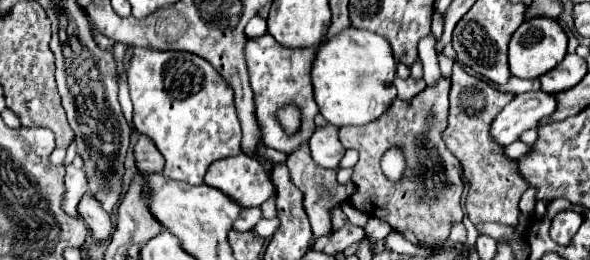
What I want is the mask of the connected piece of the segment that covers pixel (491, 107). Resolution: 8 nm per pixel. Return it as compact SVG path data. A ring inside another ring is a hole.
M457 62L453 64L451 74L451 108L449 108L449 126L443 134L447 148L457 156L463 166L463 174L469 180L469 192L465 198L467 216L473 224L479 222L501 222L509 226L517 226L519 216L519 200L525 192L527 184L521 178L515 160L503 156L503 148L499 148L491 136L489 128L493 118L503 110L505 104L513 100L513 94L503 94L483 82L467 74Z

